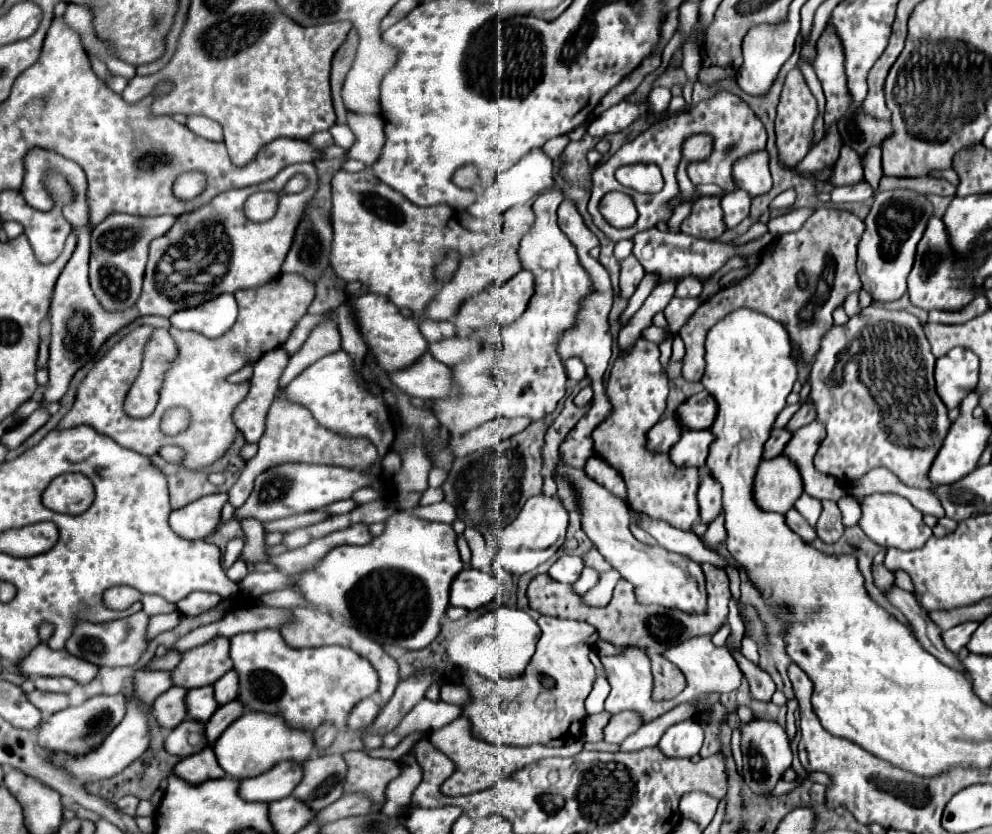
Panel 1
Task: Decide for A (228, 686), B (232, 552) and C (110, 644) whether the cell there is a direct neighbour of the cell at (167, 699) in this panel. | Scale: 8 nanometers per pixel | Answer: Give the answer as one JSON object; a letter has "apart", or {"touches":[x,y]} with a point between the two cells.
{"A":"apart","B":"apart","C":"apart"}

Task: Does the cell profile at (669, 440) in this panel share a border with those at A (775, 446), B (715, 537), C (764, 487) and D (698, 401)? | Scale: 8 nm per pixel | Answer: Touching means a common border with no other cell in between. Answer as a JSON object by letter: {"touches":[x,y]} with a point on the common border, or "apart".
{"A":"apart","B":"apart","C":"apart","D":{"touches":[681,421]}}

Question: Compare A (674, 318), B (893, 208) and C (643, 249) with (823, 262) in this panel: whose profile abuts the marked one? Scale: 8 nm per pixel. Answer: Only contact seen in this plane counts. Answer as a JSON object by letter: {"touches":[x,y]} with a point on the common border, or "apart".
{"A":{"touches":[690,318]},"B":{"touches":[856,256]},"C":{"touches":[765,246]}}

